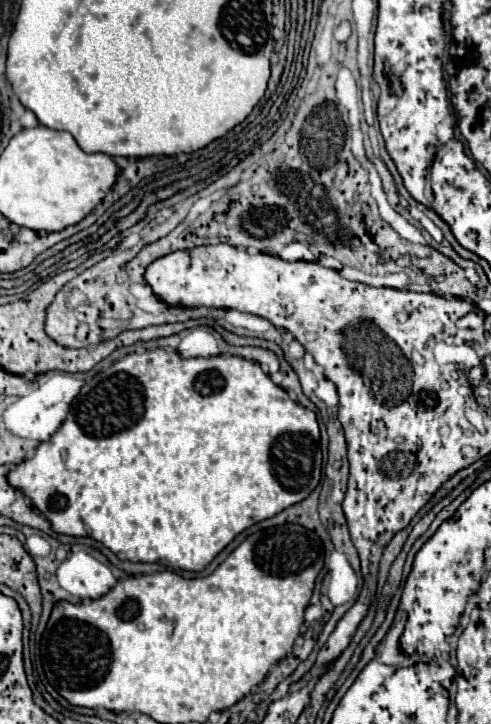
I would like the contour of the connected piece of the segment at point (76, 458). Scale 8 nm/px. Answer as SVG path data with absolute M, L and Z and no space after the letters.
M165 348L147 350L147 352L143 352L143 354L137 354L137 352L135 352L135 354L129 354L129 356L125 356L123 360L117 360L115 364L111 364L109 368L105 368L105 370L101 370L101 372L95 372L95 374L83 384L79 396L73 400L71 410L69 410L67 418L65 418L65 422L61 424L61 428L59 428L47 442L41 442L31 458L25 458L21 464L17 464L13 470L7 472L7 482L9 482L13 488L21 490L27 498L31 498L33 506L49 520L53 532L57 532L57 534L67 534L67 536L75 536L75 538L89 536L89 538L93 538L93 540L105 544L105 546L107 546L113 554L117 554L117 558L121 558L121 560L129 560L129 562L159 562L159 564L163 564L163 566L169 568L169 570L187 570L187 572L201 572L201 570L203 570L203 568L205 568L205 566L207 566L207 564L209 564L209 562L211 562L211 560L213 560L213 558L215 558L215 556L217 556L217 554L219 554L219 552L221 552L221 550L223 550L239 532L243 532L245 528L249 528L249 526L253 526L253 524L257 524L257 522L261 522L261 520L265 520L265 518L271 518L271 516L279 514L281 510L285 510L285 508L289 508L289 506L293 506L293 504L305 500L305 498L311 494L311 490L319 484L319 480L321 480L321 446L319 446L319 426L317 426L317 418L315 418L315 412L313 412L313 410L307 410L305 406L293 402L293 400L287 396L287 392L285 392L283 388L279 388L277 384L273 384L271 378L259 368L259 364L255 364L255 362L251 362L251 360L245 360L245 358L239 358L239 356L213 356L213 358L187 358L187 360L183 360L175 350L165 350Z

